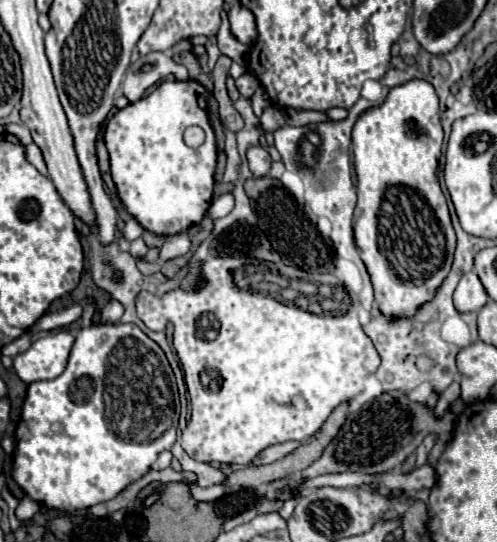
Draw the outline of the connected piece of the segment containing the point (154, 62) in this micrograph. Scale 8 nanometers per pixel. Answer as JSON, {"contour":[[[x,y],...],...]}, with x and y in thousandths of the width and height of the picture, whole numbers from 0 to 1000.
{"contour":[[[302,96],[294,103],[282,103],[270,118],[262,118],[245,151],[245,170],[258,181],[258,188],[274,188],[286,181],[294,162],[310,159],[338,137],[350,137],[354,148],[378,148],[374,122],[354,118],[346,103],[338,103],[334,96]]]}

